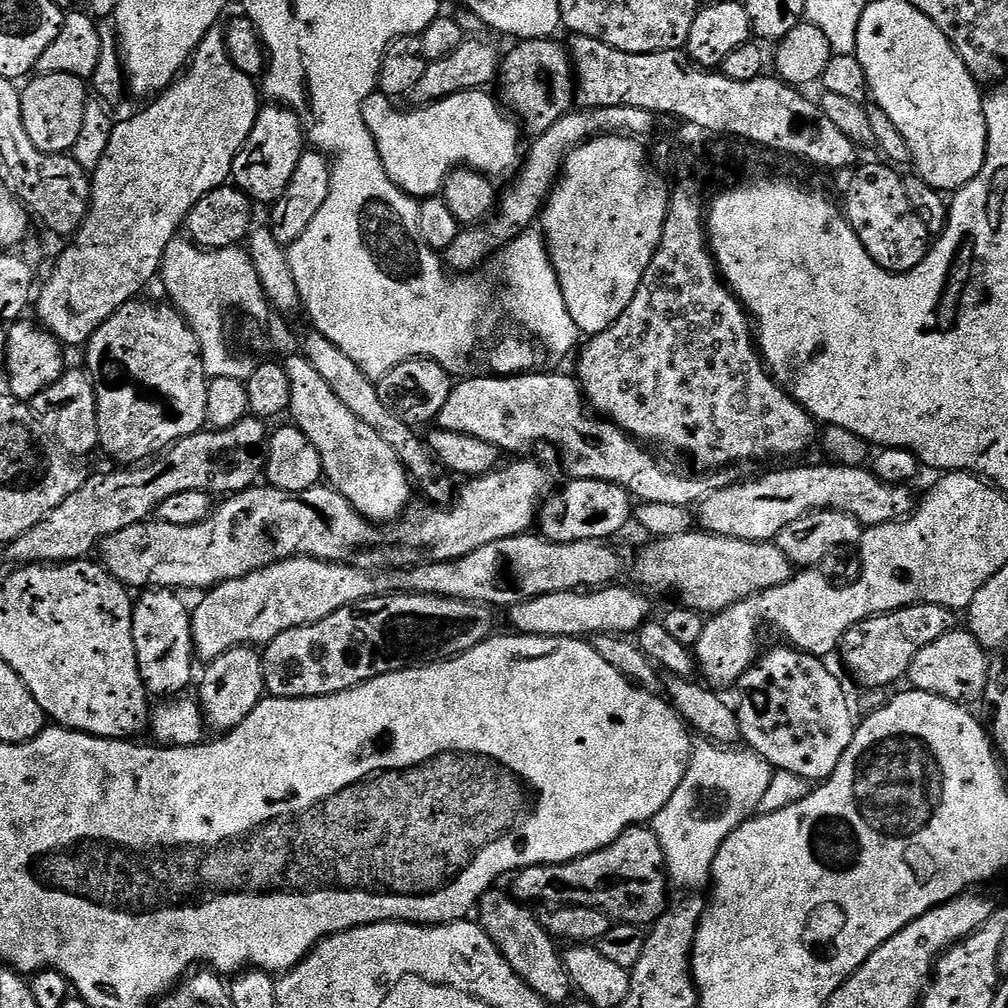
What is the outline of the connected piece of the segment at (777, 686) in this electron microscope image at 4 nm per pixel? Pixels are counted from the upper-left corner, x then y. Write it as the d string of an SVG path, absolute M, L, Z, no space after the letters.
M791 646L783 647L784 648L772 648L768 653L765 651L763 655L757 659L756 663L752 665L749 672L740 679L738 692L741 692L741 694L744 695L744 701L741 702L740 708L738 704L738 707L735 709L736 717L740 723L740 734L743 743L747 745L751 751L757 752L762 758L766 758L766 762L770 762L773 769L789 772L790 774L798 774L809 782L823 782L830 778L830 774L834 774L838 762L842 762L842 754L846 754L846 746L850 746L850 742L852 741L852 733L854 731L852 708L848 705L848 696L844 693L844 688L840 685L839 678L824 665L827 663L825 663L821 657L799 652L799 650Z

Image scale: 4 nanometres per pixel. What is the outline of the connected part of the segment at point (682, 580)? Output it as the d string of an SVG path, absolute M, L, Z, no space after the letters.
M693 530L674 537L656 538L650 543L653 544L646 545L636 556L636 565L632 568L635 583L649 593L680 592L679 603L696 612L721 612L746 598L790 582L794 575L790 558L786 558L774 542L746 542Z

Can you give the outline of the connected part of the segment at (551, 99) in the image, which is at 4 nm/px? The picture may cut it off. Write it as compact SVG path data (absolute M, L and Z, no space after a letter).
M556 38L519 41L515 45L517 48L512 48L509 52L505 51L500 61L499 99L505 109L514 113L515 119L522 125L523 131L527 135L529 132L529 137L532 138L546 133L546 130L550 129L554 122L558 122L560 118L573 111L574 108L576 82L572 70L572 57L569 56L567 47L563 43L559 44L558 41L559 39Z

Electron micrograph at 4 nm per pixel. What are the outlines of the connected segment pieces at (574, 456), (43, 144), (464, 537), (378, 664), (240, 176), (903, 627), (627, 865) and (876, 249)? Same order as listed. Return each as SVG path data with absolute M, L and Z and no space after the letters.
M533 370L531 372L523 373L519 376L497 376L495 374L483 374L484 376L469 375L467 378L464 378L464 379L469 378L469 380L464 380L461 382L461 384L460 384L460 381L453 383L452 389L450 390L450 398L446 398L446 406L442 406L442 410L439 412L438 415L436 415L436 418L434 421L435 427L441 428L442 430L452 430L454 432L454 434L470 434L470 438L482 438L482 442L490 442L493 446L500 449L501 453L504 453L504 454L508 454L508 452L516 452L516 453L512 453L512 454L528 454L528 453L531 453L528 451L530 451L531 448L535 446L535 444L553 444L554 447L561 448L561 450L564 451L564 468L566 471L569 472L568 476L571 477L571 479L573 479L573 480L600 479L602 482L616 483L618 486L624 487L629 492L629 494L633 498L635 498L637 501L640 501L643 503L670 503L673 506L682 506L682 507L696 506L696 505L699 505L700 501L705 500L705 498L707 498L707 496L711 495L712 492L717 492L717 491L719 491L720 488L726 488L729 486L730 478L728 478L728 476L727 476L729 473L724 470L717 471L715 474L708 474L708 475L696 474L696 475L700 475L700 476L683 476L683 474L680 472L671 472L671 470L668 469L667 466L664 465L663 462L660 461L659 458L655 456L655 454L657 455L657 453L655 451L649 450L647 447L645 447L645 445L643 443L641 443L641 441L637 440L636 437L629 436L628 433L623 432L623 430L620 429L620 427L618 427L617 424L612 423L612 421L605 420L603 418L597 418L595 415L593 415L593 413L590 411L589 405L586 403L586 401L584 399L584 392L582 391L582 389L580 389L580 381L576 379L575 375L568 374L568 376L563 376L563 374L560 372L540 372L540 371L541 370Z
M36 74L28 82L21 91L21 106L22 122L30 141L42 152L71 153L74 142L78 142L78 133L82 131L82 114L90 99L85 81L70 74Z
M532 458L513 459L516 460L513 464L505 463L487 476L469 479L461 492L459 489L449 512L444 506L412 506L403 516L383 525L358 514L354 506L350 506L350 502L346 502L346 498L342 498L342 494L331 486L317 486L298 494L271 486L253 486L244 492L229 495L222 504L217 503L212 515L194 526L170 526L161 520L149 518L142 524L126 526L126 530L118 530L118 534L107 536L99 545L98 552L104 555L102 563L109 574L129 590L207 590L276 564L279 560L291 560L293 556L309 556L331 564L345 564L373 574L416 568L419 564L450 562L474 554L474 550L482 550L482 546L490 546L490 542L525 535L531 529L528 527L537 523L541 505L550 492L548 472L542 465L528 459Z
M377 594L363 600L357 604L346 606L342 610L338 610L334 614L330 614L330 618L322 618L313 624L306 626L298 626L286 630L286 634L278 634L278 638L274 638L269 644L263 645L262 648L262 674L264 675L264 686L267 695L272 698L282 700L305 700L311 696L329 696L330 694L338 694L342 690L350 690L358 687L362 682L370 682L374 678L378 678L382 674L390 674L391 672L401 672L407 668L419 668L422 664L437 664L440 660L452 660L456 656L466 654L474 646L478 646L482 641L489 639L497 631L496 616L491 607L486 604L475 604L469 600L455 600L454 598L446 598L445 596L414 596L411 594Z
M269 103L261 107L254 130L250 130L242 150L234 158L231 183L257 205L271 206L284 195L286 186L290 186L290 174L294 174L294 166L298 166L298 158L302 158L305 150L306 133L300 117L289 108Z
M915 604L909 608L884 612L880 616L871 616L858 622L858 626L846 630L838 656L844 659L849 674L862 687L884 690L880 688L894 683L895 680L903 681L907 677L910 666L922 646L930 646L930 642L938 642L942 634L953 631L952 616L953 609L933 604Z
M648 826L627 828L613 844L598 850L594 854L579 856L565 864L539 864L533 868L521 868L511 877L511 895L515 896L521 904L537 906L586 906L599 912L605 912L613 921L622 924L635 924L637 926L651 926L669 907L668 867L666 858L662 854L662 846L658 842L656 833Z
M861 163L851 173L852 181L848 184L842 211L848 217L848 224L854 234L858 234L866 254L870 254L870 258L874 258L878 266L882 266L887 272L909 272L914 270L914 266L918 266L918 262L922 262L922 258L926 258L930 235L906 196L905 177L896 173L899 171L895 167L879 163Z

